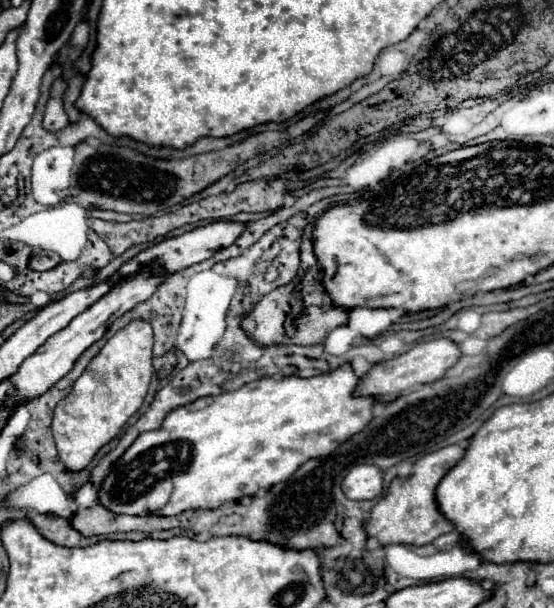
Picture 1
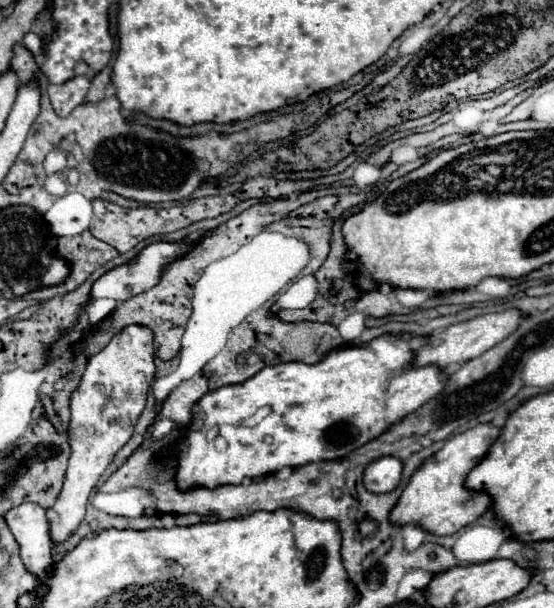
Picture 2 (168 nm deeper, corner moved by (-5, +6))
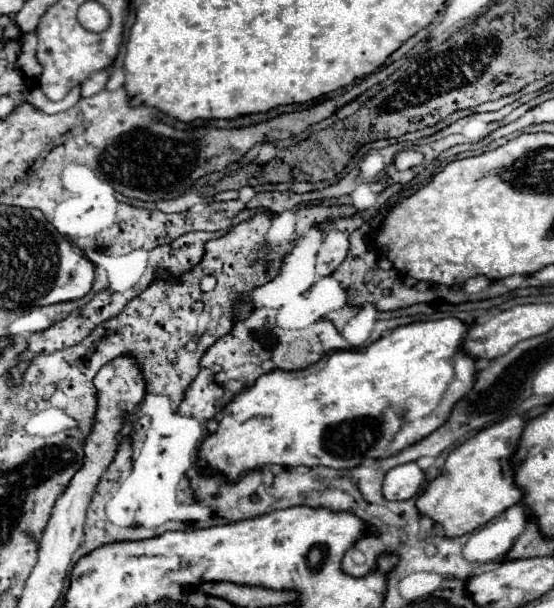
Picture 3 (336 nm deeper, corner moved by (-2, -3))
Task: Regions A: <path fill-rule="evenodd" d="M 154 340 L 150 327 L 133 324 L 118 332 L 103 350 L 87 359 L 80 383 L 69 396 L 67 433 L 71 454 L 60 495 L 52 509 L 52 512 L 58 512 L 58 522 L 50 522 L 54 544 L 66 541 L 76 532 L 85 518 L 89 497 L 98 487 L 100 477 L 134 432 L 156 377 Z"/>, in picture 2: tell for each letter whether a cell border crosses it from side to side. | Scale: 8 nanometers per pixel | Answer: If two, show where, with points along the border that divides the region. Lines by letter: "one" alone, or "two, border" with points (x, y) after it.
A: one

